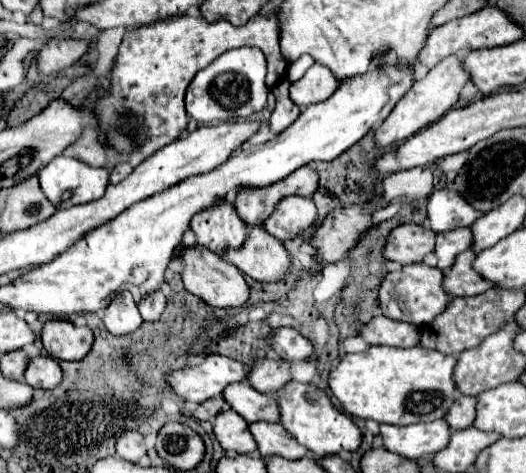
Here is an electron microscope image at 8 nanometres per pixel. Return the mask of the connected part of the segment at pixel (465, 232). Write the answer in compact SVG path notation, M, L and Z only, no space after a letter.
M470 227L440 233L436 237L436 251L434 251L438 257L438 267L440 269L452 267L456 261L456 255L470 247L472 247L472 229Z

